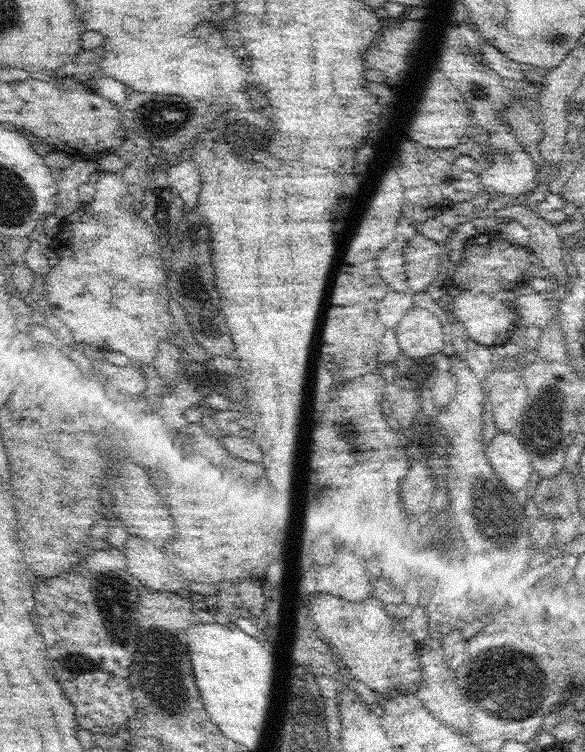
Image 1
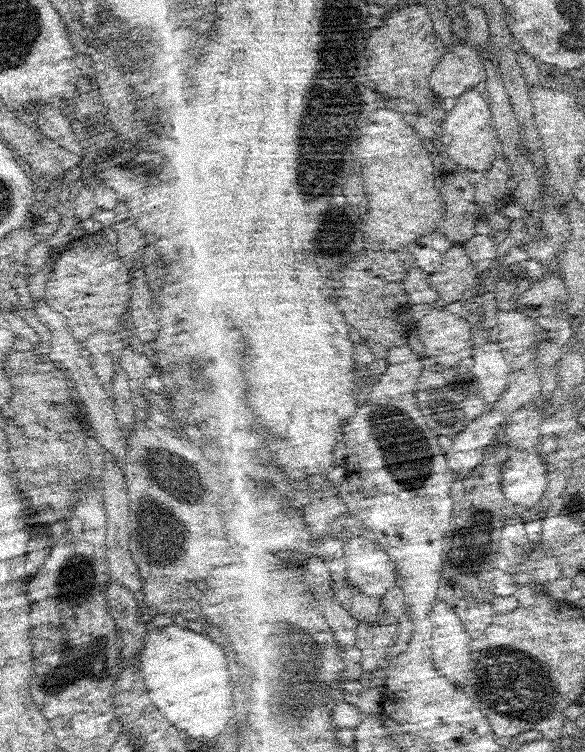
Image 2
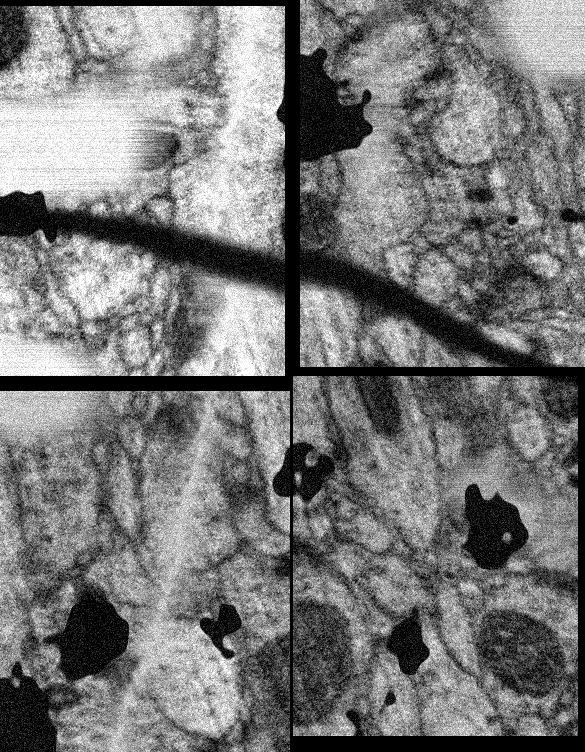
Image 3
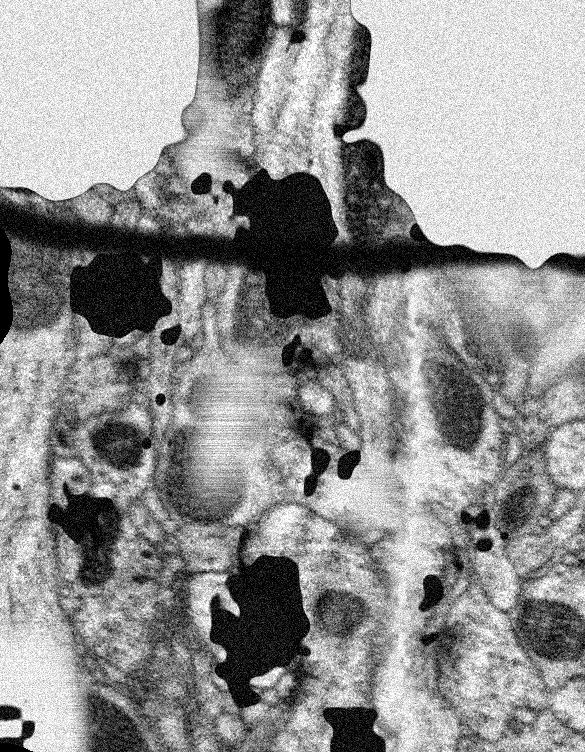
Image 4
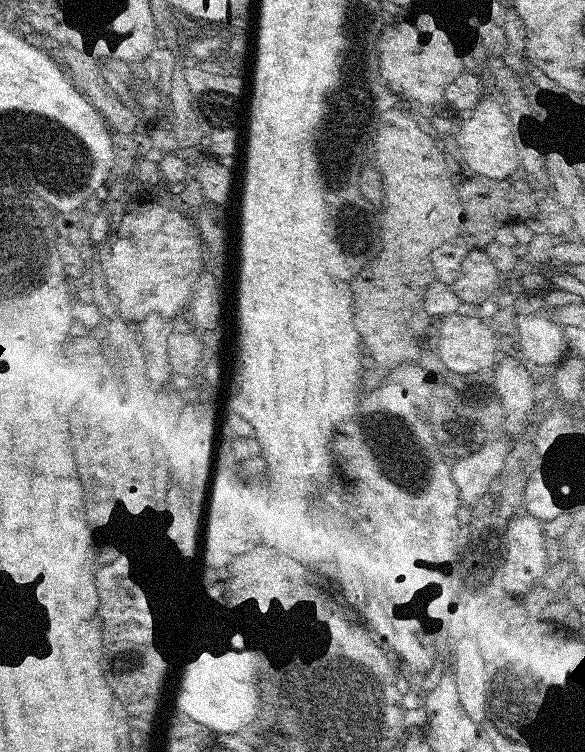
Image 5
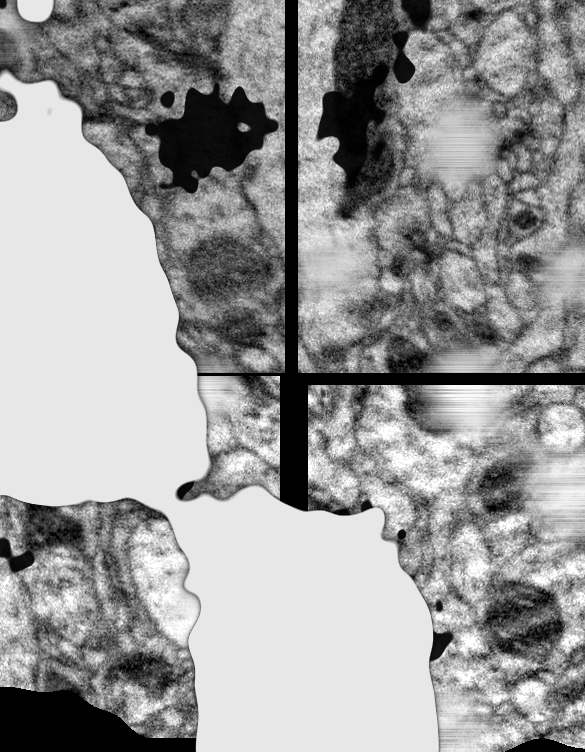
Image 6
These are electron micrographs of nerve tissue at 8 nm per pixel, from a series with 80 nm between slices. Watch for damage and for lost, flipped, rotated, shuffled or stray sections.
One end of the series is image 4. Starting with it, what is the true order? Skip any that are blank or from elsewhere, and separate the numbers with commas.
4, 6, 2, 5, 3, 1

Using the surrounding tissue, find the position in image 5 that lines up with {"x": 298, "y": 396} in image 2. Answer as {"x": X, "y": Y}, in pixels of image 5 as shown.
{"x": 295, "y": 392}

